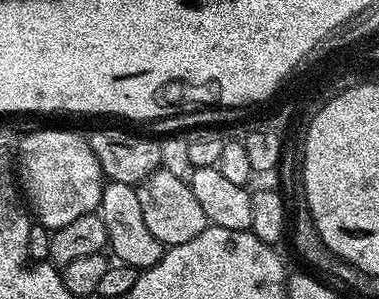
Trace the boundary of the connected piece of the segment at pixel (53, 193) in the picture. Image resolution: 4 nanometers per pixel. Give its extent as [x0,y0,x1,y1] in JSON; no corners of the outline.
[16,128,102,230]

